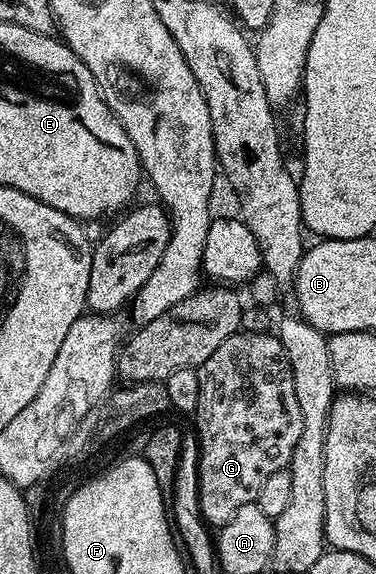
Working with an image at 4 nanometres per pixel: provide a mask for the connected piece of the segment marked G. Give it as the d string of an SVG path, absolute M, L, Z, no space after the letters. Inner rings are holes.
M240 329L197 370L201 397L193 419L199 437L199 513L204 523L218 529L225 526L241 505L254 503L261 485L272 473L290 464L293 449L297 449L297 441L301 441L303 414L293 389L293 369L278 334Z

